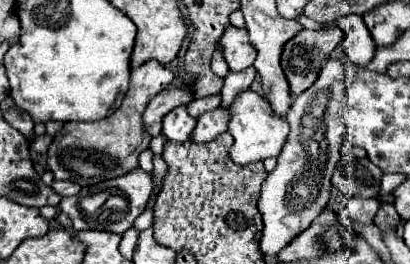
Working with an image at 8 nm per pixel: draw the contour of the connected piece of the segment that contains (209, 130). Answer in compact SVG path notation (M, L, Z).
M217 108L213 112L201 114L197 118L195 130L191 132L191 142L197 142L197 144L211 142L215 136L219 136L227 130L227 122L229 122L227 108Z

